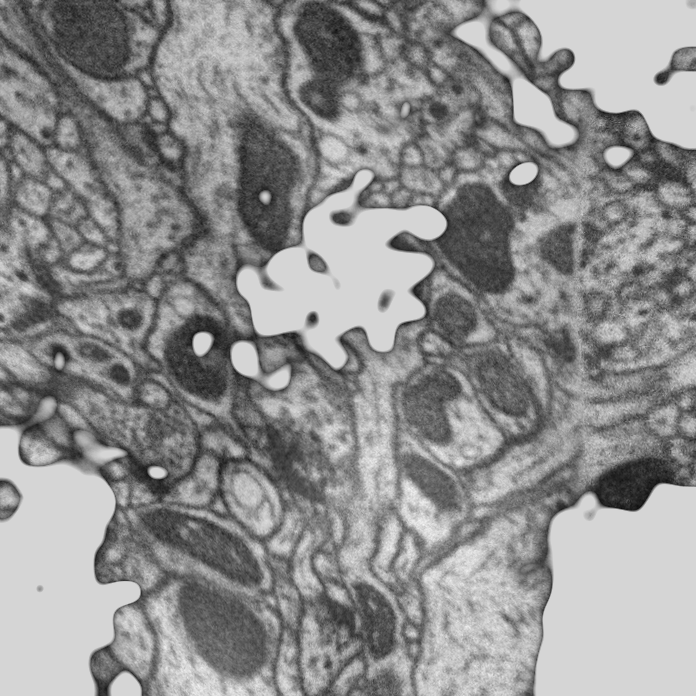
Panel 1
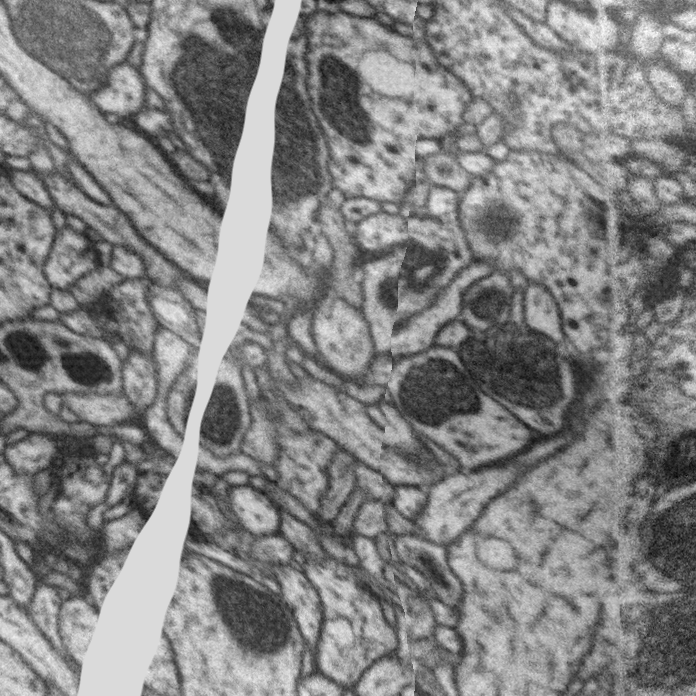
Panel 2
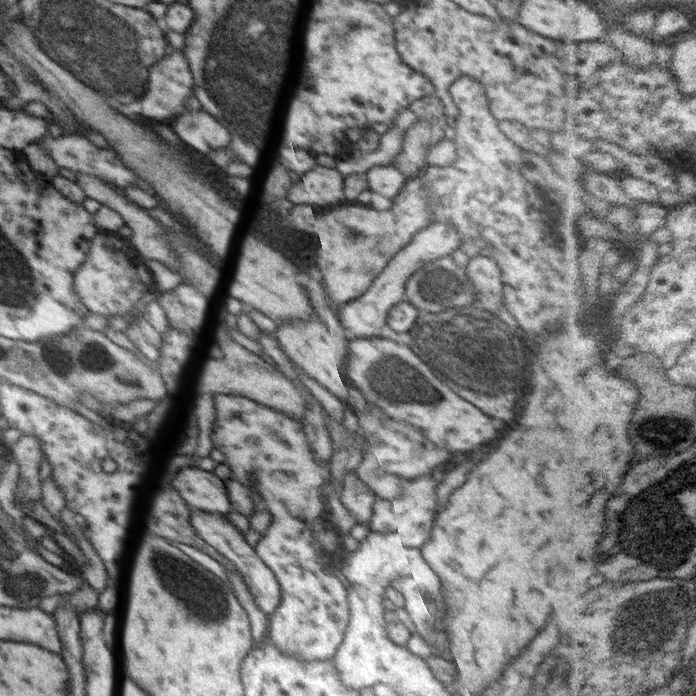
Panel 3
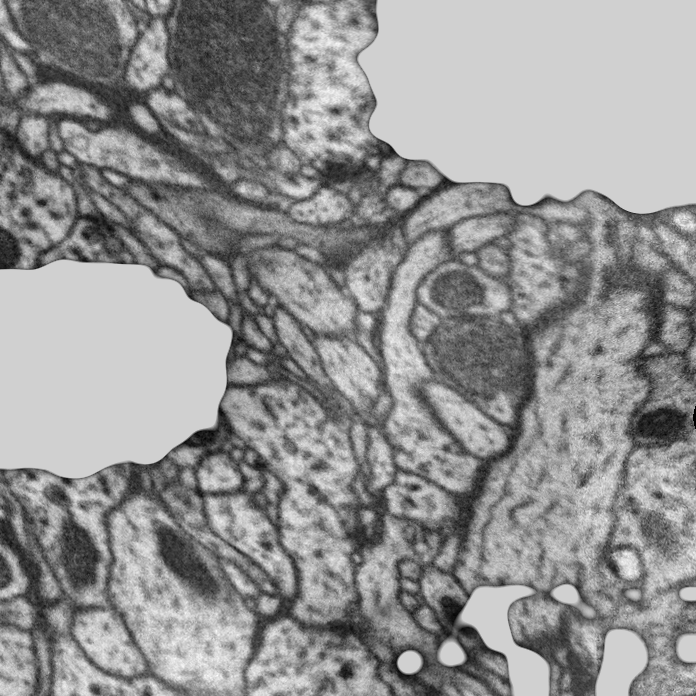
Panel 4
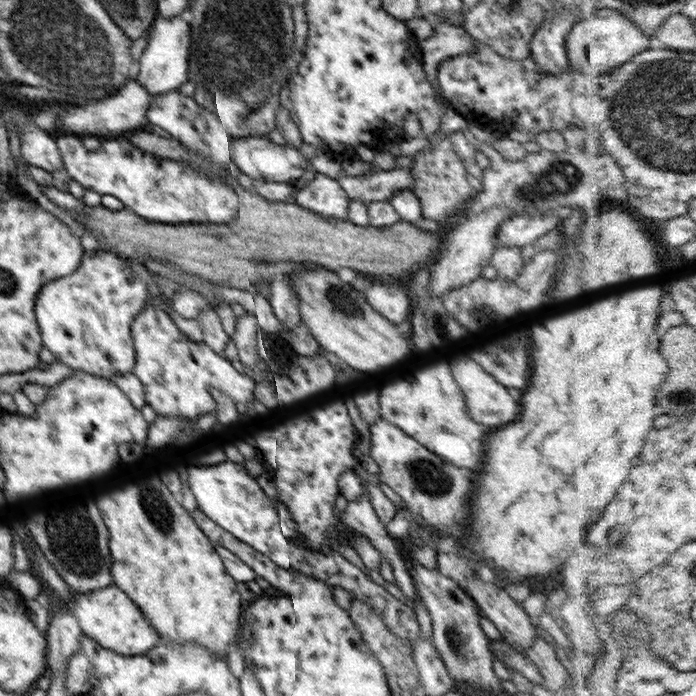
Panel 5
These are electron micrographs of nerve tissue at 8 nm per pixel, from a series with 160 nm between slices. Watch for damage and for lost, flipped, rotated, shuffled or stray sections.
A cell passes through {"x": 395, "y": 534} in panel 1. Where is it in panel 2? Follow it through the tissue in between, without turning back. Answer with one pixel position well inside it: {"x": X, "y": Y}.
{"x": 430, "y": 560}

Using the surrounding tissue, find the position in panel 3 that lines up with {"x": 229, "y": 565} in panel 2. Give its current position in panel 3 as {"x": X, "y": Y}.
{"x": 178, "y": 552}

